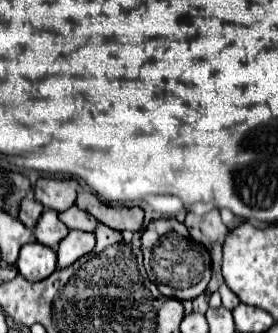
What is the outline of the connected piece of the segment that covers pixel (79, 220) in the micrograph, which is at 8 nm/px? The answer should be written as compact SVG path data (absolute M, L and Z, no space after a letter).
M71 206L69 210L61 212L61 214L59 214L59 220L61 220L67 228L75 228L75 230L83 230L83 232L93 232L95 226L97 226L97 220L95 220L91 214L79 210L77 206Z

